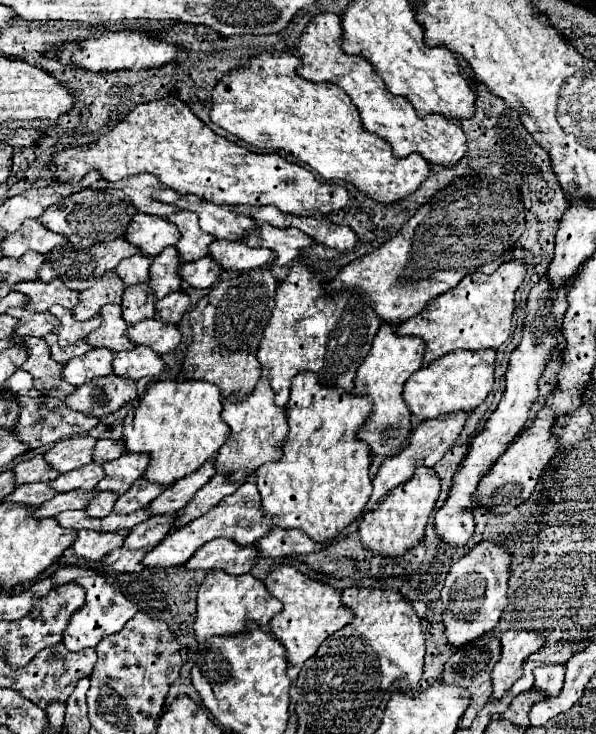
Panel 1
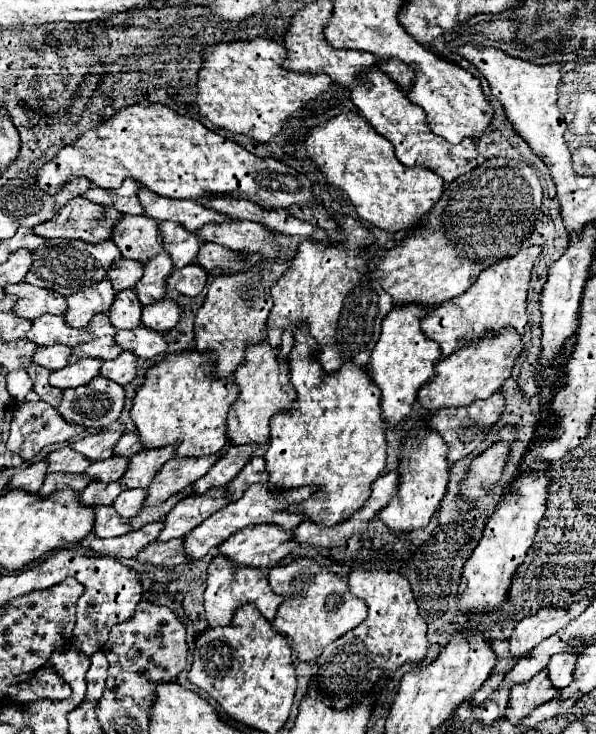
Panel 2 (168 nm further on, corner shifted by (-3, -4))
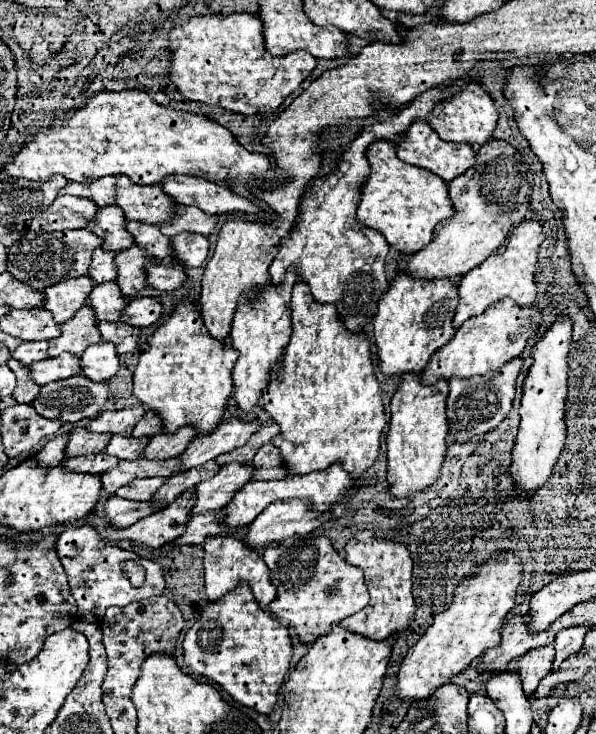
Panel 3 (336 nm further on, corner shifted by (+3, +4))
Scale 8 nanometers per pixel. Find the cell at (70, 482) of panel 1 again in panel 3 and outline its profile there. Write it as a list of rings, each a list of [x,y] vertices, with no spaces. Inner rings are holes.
[[[112,436],[108,446],[104,448],[104,454],[116,456],[118,460],[136,460],[142,454],[142,448],[146,446],[144,438],[132,438],[132,436]]]

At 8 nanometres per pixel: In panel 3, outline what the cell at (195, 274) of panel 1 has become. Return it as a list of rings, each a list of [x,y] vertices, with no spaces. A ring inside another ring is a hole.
[[[170,262],[170,264],[150,264],[146,266],[146,276],[148,276],[148,284],[156,290],[176,290],[186,282],[186,272],[184,266],[178,262]]]

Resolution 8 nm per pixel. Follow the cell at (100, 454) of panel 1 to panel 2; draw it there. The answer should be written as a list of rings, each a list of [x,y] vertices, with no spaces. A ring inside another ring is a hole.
[[[128,432],[120,438],[120,442],[116,444],[116,454],[124,456],[124,458],[132,458],[136,452],[144,450],[144,446],[140,444],[140,440],[136,440],[136,432]]]

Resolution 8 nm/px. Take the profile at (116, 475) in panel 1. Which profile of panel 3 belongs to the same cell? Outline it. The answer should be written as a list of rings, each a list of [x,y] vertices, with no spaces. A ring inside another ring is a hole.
[[[178,428],[178,432],[172,434],[156,434],[148,440],[142,458],[146,460],[170,460],[176,458],[180,452],[184,452],[186,444],[196,436],[194,428]]]

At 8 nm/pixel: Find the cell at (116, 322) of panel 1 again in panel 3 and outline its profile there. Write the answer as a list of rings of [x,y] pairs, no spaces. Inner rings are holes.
[[[82,306],[76,316],[64,324],[60,324],[62,336],[48,340],[50,348],[48,354],[54,358],[62,352],[70,352],[76,356],[82,356],[82,352],[90,344],[98,344],[102,340],[98,332],[98,320],[94,316],[94,310],[90,306]]]

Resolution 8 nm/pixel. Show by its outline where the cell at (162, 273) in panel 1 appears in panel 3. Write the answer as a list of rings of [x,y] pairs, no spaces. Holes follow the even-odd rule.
[[[138,244],[128,248],[126,252],[116,254],[116,282],[126,298],[136,298],[146,288],[146,264],[146,248],[140,248]]]

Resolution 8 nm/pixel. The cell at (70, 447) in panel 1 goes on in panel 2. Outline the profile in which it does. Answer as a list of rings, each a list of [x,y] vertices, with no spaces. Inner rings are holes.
[[[98,432],[98,434],[88,434],[82,440],[74,442],[74,450],[84,454],[88,460],[98,462],[98,460],[106,460],[110,456],[114,456],[114,446],[120,440],[122,432]]]

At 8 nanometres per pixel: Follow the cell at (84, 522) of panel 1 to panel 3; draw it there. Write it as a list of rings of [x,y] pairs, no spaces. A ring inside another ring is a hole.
[[[110,496],[104,504],[104,514],[110,522],[110,526],[114,528],[126,528],[138,520],[142,520],[144,516],[160,510],[160,504],[150,504],[150,502],[142,502],[142,504],[134,504],[132,500],[122,500],[118,496]]]

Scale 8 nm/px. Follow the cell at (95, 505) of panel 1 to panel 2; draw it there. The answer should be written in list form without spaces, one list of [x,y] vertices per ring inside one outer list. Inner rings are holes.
[[[124,490],[116,498],[114,508],[116,508],[116,512],[120,512],[120,516],[132,518],[132,516],[136,516],[136,512],[140,512],[146,496],[148,496],[148,490]]]

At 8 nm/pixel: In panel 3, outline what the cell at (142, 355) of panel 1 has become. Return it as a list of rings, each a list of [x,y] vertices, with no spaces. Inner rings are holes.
[[[110,342],[92,344],[90,348],[86,348],[80,360],[82,360],[82,374],[94,382],[110,380],[120,368],[120,358],[116,354],[114,344]]]

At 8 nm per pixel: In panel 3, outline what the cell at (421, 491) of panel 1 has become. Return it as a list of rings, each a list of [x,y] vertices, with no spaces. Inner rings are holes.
[[[402,376],[402,382],[390,402],[390,430],[386,434],[388,446],[388,472],[386,480],[390,484],[390,494],[394,498],[408,498],[424,492],[432,486],[442,470],[446,458],[446,396],[448,382],[438,380],[438,384],[424,386],[420,376]]]

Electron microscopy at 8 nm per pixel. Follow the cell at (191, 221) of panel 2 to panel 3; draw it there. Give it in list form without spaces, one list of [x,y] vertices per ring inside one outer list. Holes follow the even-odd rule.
[[[118,176],[118,202],[126,220],[162,224],[174,218],[176,202],[158,186],[140,186]]]

